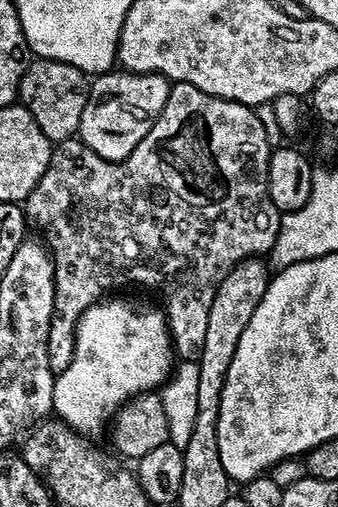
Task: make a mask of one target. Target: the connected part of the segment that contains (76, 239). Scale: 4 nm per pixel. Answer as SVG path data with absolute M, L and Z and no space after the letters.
M173 82L168 92L168 100L162 113L154 121L150 133L138 141L134 153L130 157L112 163L109 159L98 157L94 149L90 149L78 137L57 142L52 149L50 163L46 166L41 180L22 203L24 218L29 224L37 223L44 230L43 238L52 253L54 265L54 313L50 317L50 337L46 340L46 357L50 359L50 369L58 376L70 365L74 357L76 326L88 309L99 303L109 293L116 293L119 287L149 287L164 298L162 310L168 318L168 332L172 335L172 346L175 354L184 361L199 360L202 345L206 341L206 325L210 318L210 305L214 305L214 293L218 293L218 285L243 259L263 256L271 252L274 241L278 237L282 212L270 201L268 192L268 156L270 148L266 141L266 132L262 129L262 121L258 121L255 110L244 103L235 103L233 99L214 97L210 93L202 93L189 83Z

